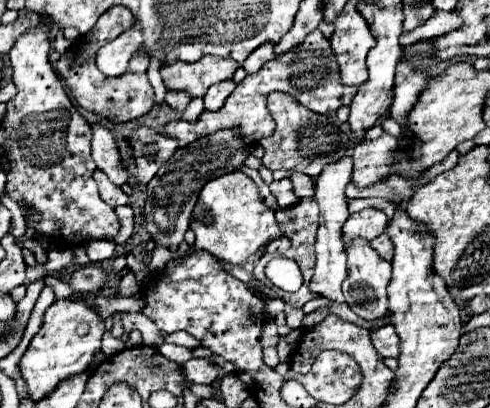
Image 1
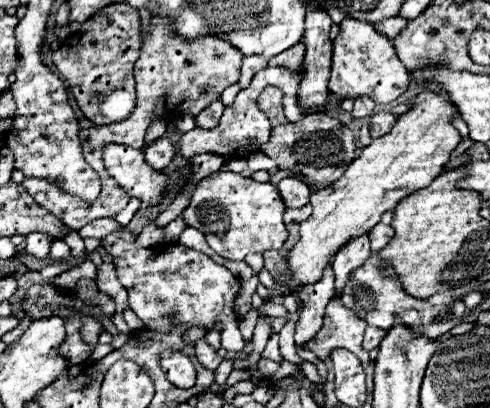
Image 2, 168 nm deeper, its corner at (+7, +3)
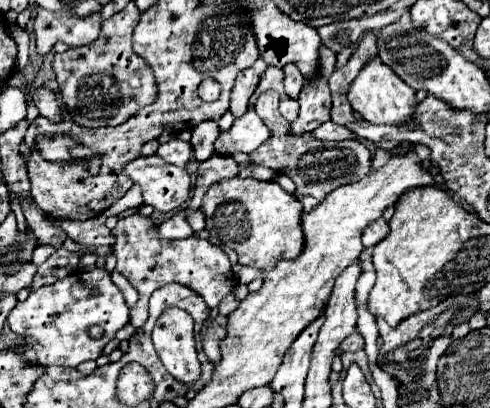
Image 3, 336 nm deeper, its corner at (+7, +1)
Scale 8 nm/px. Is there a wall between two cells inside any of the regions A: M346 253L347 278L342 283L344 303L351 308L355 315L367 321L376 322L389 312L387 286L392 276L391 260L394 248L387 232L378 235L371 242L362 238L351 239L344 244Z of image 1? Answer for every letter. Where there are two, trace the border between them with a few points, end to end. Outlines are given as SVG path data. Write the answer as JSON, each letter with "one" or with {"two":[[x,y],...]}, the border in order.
{"A":{"two":[[370,242],[369,244],[389,262]]}}

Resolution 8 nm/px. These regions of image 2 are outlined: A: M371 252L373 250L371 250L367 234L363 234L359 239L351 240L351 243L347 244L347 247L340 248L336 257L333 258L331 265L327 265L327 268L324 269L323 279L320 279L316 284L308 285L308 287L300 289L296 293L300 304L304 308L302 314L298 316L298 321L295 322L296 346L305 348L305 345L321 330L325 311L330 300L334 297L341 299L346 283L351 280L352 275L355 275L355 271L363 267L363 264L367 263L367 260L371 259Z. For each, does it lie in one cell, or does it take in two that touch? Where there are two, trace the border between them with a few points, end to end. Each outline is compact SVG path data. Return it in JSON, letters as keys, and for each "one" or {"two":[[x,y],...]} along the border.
{"A":{"two":[[331,265],[334,281],[335,296]]}}

